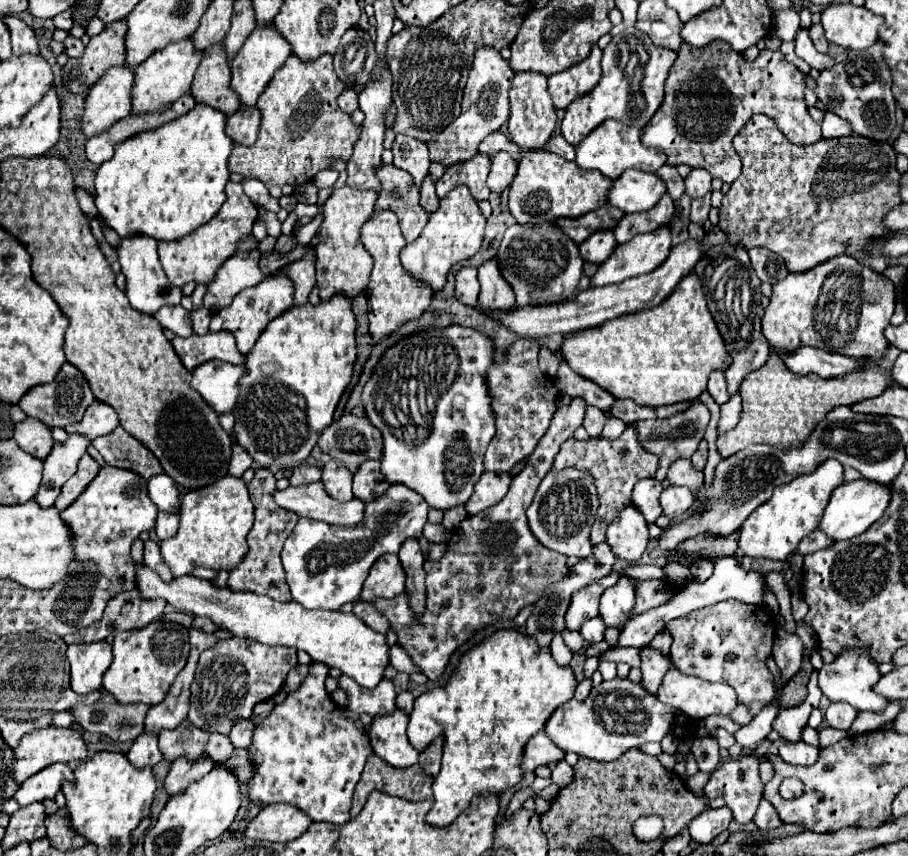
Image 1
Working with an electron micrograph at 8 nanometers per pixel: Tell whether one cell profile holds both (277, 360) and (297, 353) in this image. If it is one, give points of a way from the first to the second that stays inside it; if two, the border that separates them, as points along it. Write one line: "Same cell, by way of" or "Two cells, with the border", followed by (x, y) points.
Same cell, by way of (288, 360)

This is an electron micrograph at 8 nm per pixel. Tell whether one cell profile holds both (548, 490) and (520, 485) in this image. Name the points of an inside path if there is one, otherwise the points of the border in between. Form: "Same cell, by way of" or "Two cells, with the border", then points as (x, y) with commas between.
Two cells, with the border (552, 469), (540, 481), (532, 504), (527, 510), (527, 518), (531, 532), (541, 544), (544, 544), (549, 550), (554, 550), (568, 557)

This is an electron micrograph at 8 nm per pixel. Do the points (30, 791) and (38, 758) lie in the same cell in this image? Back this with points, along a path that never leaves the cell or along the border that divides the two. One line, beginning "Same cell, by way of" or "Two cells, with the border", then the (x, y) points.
Two cells, with the border (21, 783), (26, 782), (31, 776), (34, 776), (37, 772), (51, 764), (56, 764), (57, 762), (69, 763)

